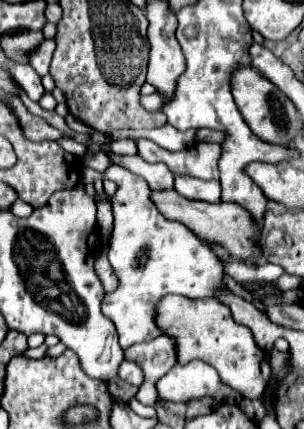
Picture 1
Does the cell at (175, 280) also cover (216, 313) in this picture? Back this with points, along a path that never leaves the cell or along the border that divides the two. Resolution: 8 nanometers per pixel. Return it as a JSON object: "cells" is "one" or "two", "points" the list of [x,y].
{"cells":"two","points":[[163,335],[163,329],[159,327],[156,320],[157,313],[159,313],[159,303],[167,295],[180,295],[192,300],[218,298]]}

